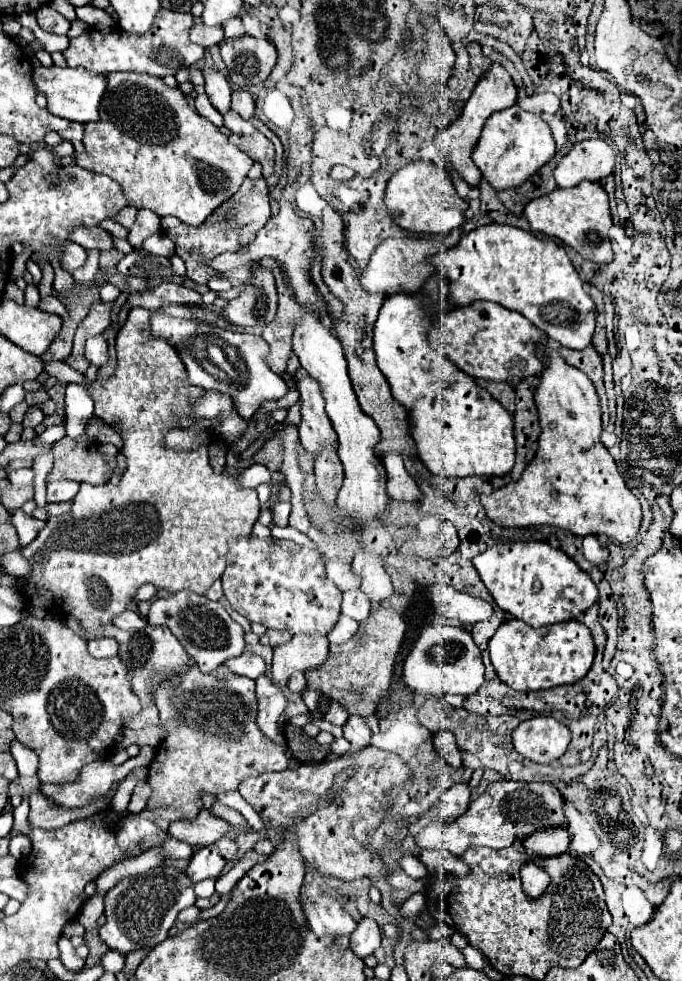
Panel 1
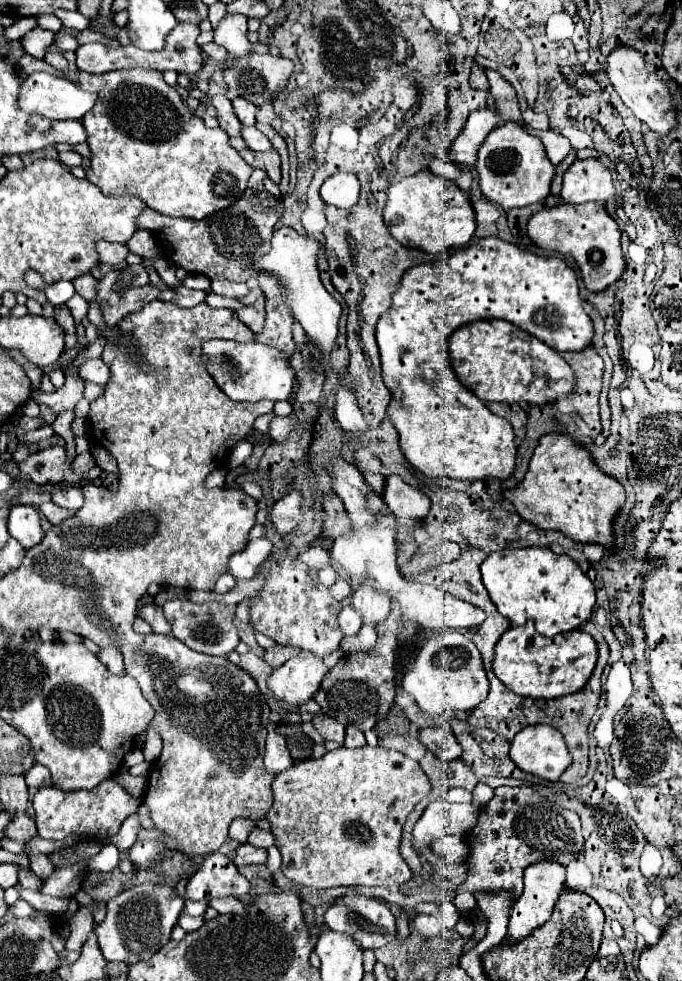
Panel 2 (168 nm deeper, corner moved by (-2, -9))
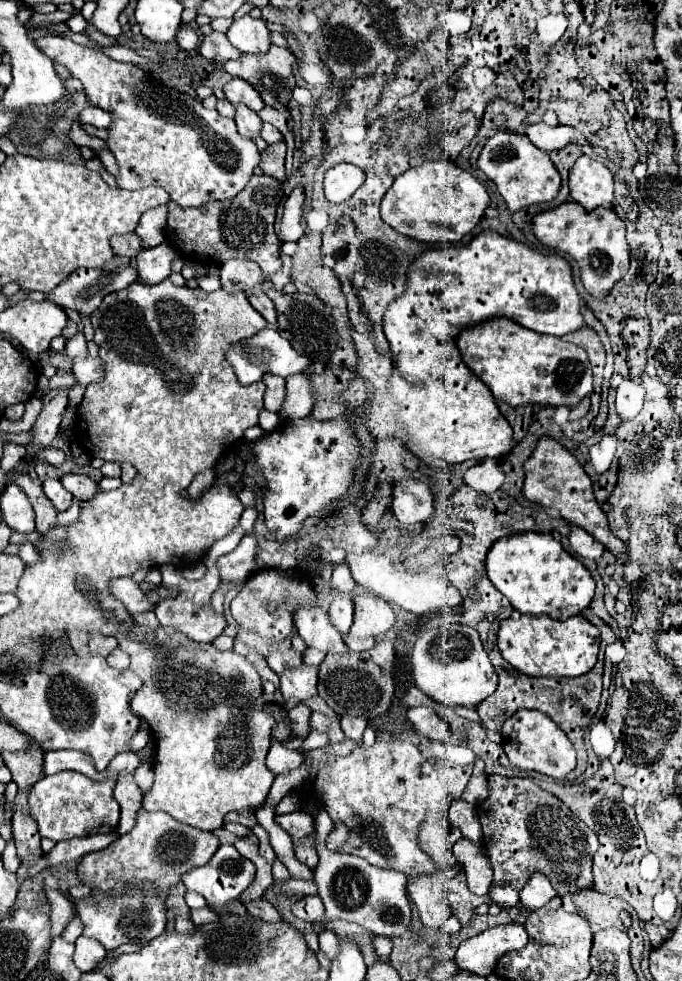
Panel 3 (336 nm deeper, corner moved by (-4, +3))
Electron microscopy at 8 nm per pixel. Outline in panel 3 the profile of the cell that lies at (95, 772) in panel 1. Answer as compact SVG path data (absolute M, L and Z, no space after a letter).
M58 772L52 776L40 778L30 790L30 814L38 822L38 830L42 838L50 838L54 842L70 840L76 836L90 834L110 834L118 826L120 806L114 800L114 776L108 776L104 782L92 782L92 778L80 772Z

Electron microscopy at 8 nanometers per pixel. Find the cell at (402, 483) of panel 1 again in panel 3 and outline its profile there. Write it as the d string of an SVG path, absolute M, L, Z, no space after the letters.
M402 478L392 486L392 512L404 524L428 522L434 512L434 496L424 482Z

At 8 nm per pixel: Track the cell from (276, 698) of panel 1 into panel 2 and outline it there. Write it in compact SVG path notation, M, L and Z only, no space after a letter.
M274 722L268 726L268 740L266 740L266 754L264 754L264 764L270 774L280 774L288 770L294 760L286 748L286 742L282 736L274 732Z

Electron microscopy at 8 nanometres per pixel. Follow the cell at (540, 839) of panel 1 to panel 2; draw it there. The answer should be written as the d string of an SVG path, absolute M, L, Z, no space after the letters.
M536 862L524 870L524 892L512 906L508 934L502 942L520 942L520 940L528 938L528 934L536 926L542 926L552 916L554 904L564 888L564 878L566 878L566 868L556 862Z

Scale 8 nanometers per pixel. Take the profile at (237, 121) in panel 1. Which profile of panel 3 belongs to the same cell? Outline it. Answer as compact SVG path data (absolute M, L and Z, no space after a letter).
M262 124L260 138L262 138L266 144L274 144L274 142L280 142L280 140L282 140L280 132L278 132L278 130L276 130L272 124Z

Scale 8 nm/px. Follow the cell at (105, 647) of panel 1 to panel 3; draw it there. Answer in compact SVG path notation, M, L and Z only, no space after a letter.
M114 648L114 650L110 652L110 656L108 656L108 664L110 664L112 668L124 670L124 668L128 668L128 664L130 664L130 656L128 656L124 650Z

